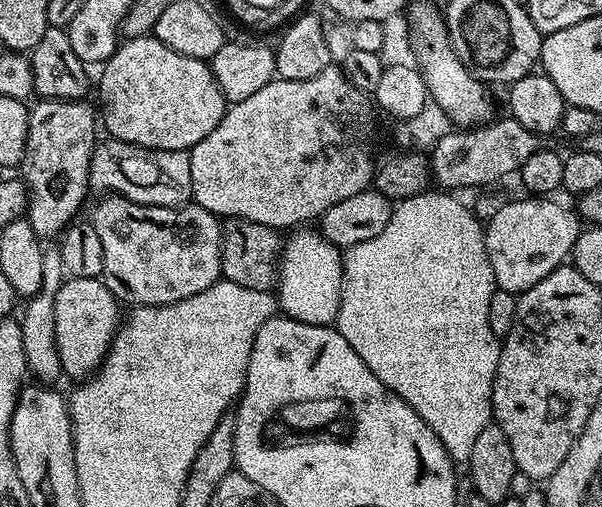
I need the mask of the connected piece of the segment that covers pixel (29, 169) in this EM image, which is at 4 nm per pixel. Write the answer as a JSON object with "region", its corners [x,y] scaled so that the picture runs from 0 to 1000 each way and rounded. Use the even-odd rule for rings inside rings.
{"region":[[[71,193],[63,201],[66,205],[53,203],[45,223],[48,256],[35,325],[35,353],[45,373],[42,426],[51,436],[55,454],[65,467],[96,467],[130,428],[125,424],[136,414],[138,400],[145,394],[150,361],[146,343],[161,290],[161,213],[156,203],[145,205],[143,195]]]}

